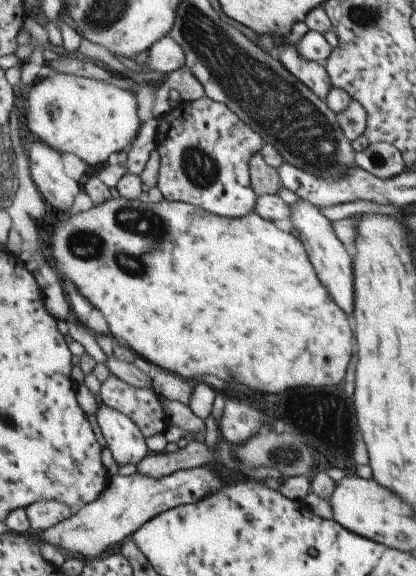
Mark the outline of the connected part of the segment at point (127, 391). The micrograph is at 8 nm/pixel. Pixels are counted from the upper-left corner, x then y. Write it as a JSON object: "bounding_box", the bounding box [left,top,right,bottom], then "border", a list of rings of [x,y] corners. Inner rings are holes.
{"bounding_box":[100,374,170,438],"border":[[[111,374],[102,382],[100,396],[104,403],[125,413],[138,424],[148,438],[164,434],[170,426],[162,397],[152,387],[139,388]]]}

